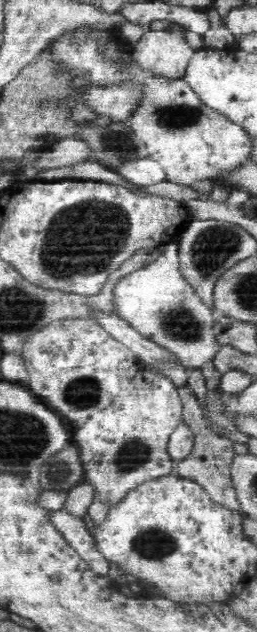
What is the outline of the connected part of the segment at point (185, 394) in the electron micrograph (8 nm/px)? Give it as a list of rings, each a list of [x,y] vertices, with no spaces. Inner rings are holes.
[[[189,386],[179,387],[178,393],[183,403],[182,422],[187,423],[187,426],[190,426],[194,431],[194,445],[191,452],[183,460],[176,462],[175,474],[203,486],[213,502],[217,502],[217,504],[221,504],[227,507],[227,509],[240,512],[240,504],[230,473],[231,463],[236,455],[233,449],[235,442],[229,440],[227,437],[221,437],[221,435],[210,431],[206,427],[197,397],[195,397],[195,393]]]

